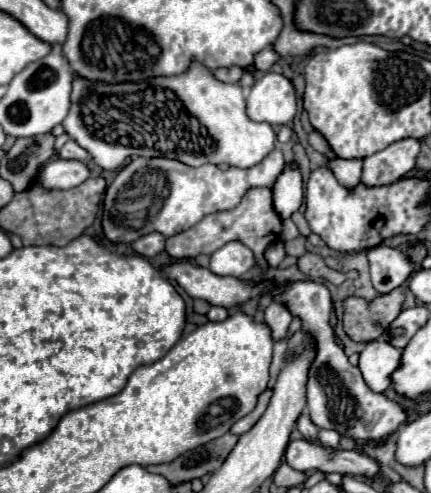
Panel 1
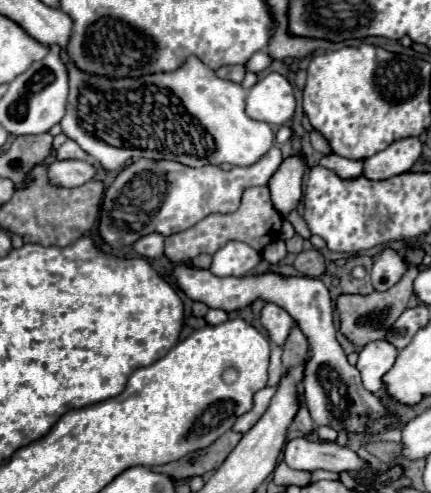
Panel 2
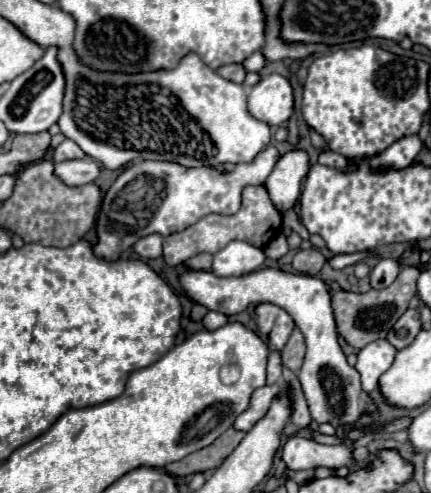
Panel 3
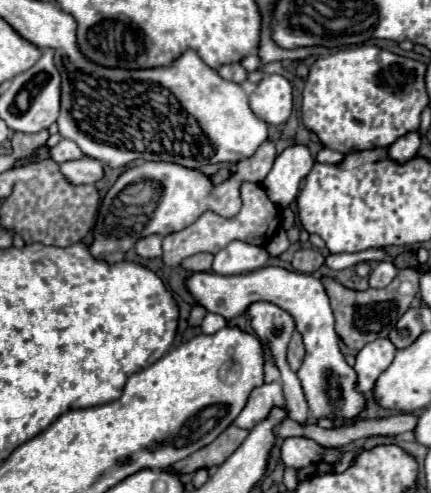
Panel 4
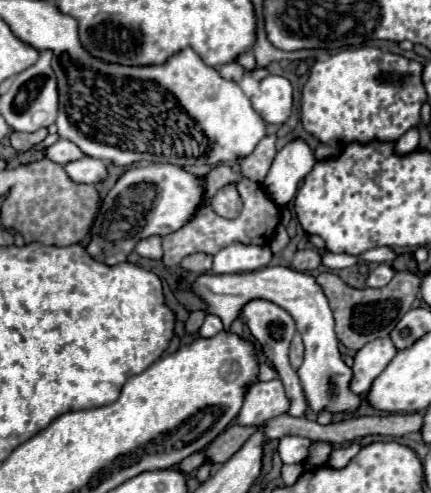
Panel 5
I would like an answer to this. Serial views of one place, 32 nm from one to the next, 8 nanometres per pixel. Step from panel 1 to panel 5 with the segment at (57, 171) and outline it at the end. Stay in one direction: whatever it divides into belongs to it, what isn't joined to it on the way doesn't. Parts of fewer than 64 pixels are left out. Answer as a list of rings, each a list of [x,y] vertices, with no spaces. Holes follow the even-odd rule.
[[[82,156],[76,162],[68,162],[64,166],[64,170],[68,172],[68,176],[74,182],[84,182],[84,184],[98,184],[108,176],[108,168],[102,160],[90,158],[90,156]]]

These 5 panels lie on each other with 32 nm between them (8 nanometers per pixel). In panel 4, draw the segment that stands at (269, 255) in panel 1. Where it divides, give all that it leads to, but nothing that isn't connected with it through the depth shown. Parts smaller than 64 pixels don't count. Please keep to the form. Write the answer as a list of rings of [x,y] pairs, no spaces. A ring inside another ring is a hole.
[[[280,226],[278,232],[276,232],[276,236],[274,236],[274,238],[270,240],[270,244],[266,246],[266,250],[268,250],[272,256],[280,256],[288,246],[290,246],[290,240],[288,240],[288,236],[286,236],[286,230]]]

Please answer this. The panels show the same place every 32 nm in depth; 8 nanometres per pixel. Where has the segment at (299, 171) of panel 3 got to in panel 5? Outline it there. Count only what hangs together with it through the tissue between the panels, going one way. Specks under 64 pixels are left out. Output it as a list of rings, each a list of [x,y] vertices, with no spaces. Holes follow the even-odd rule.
[[[302,138],[288,142],[274,158],[272,168],[262,182],[276,206],[286,206],[298,188],[298,182],[312,170],[316,158]]]

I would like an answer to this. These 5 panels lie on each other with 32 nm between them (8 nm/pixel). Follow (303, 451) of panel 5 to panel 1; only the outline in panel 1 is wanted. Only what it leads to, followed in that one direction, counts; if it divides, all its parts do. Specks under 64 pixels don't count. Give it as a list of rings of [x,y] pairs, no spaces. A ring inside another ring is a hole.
[[[290,440],[284,452],[286,464],[294,470],[324,470],[340,474],[360,474],[360,476],[380,476],[380,468],[366,456],[354,450],[340,450],[322,446],[312,440]]]

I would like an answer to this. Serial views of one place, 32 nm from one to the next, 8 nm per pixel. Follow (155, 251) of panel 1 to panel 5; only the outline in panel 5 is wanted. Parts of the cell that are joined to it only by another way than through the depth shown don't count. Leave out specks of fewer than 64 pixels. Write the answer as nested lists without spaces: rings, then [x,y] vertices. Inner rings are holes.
[[[150,236],[138,242],[136,252],[142,258],[162,258],[162,238],[160,236]]]

